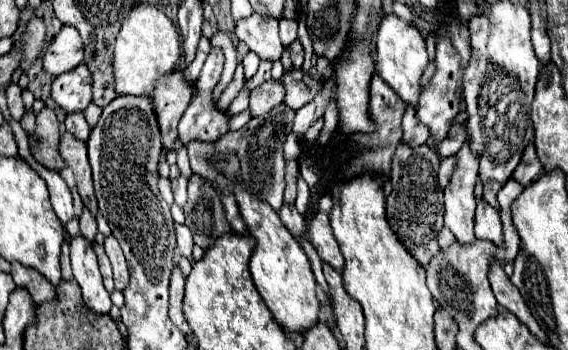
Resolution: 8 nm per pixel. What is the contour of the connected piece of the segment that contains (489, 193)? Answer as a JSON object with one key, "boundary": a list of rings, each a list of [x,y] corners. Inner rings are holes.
{"boundary":[[[493,182],[485,184],[485,186],[483,186],[483,200],[489,202],[491,206],[499,208],[499,206],[497,206],[497,198],[495,198],[495,194],[497,194],[497,190],[499,190],[501,186],[503,186],[503,184],[493,184]]]}

